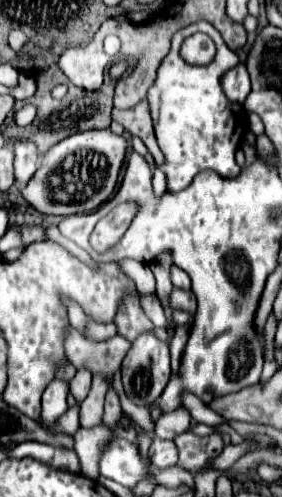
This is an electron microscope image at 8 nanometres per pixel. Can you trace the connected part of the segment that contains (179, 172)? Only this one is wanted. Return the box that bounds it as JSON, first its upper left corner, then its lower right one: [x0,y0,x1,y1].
[147,22,247,192]

